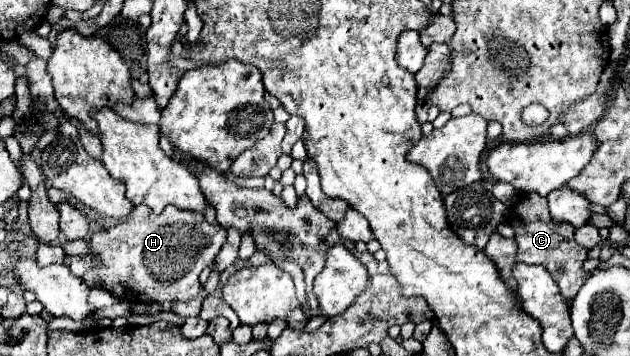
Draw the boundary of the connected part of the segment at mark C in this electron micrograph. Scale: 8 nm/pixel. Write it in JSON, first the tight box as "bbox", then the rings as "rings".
{"bbox":[508,192,590,300],"rings":[[[528,192],[528,194],[522,194],[520,198],[516,198],[516,202],[508,214],[508,224],[514,228],[514,238],[518,242],[518,256],[516,256],[518,262],[546,266],[548,272],[552,274],[552,278],[556,280],[556,284],[560,286],[562,296],[566,300],[574,300],[574,296],[578,294],[578,290],[582,288],[582,284],[588,278],[586,272],[582,270],[582,266],[588,260],[588,252],[590,252],[588,248],[580,246],[574,240],[576,228],[570,226],[568,222],[554,220],[548,210],[548,200],[534,192]]]}

